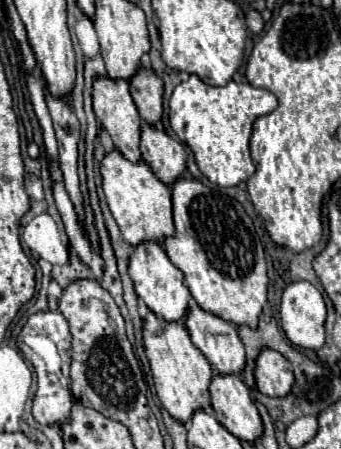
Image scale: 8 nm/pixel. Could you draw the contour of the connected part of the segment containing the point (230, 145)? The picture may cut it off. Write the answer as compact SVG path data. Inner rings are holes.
M191 74L187 82L181 82L169 102L169 122L181 142L185 142L197 160L199 170L217 186L237 186L245 182L253 172L253 160L249 154L251 124L255 118L269 114L277 108L277 98L269 90L255 88L251 84L229 82L225 86L205 84L201 78Z

